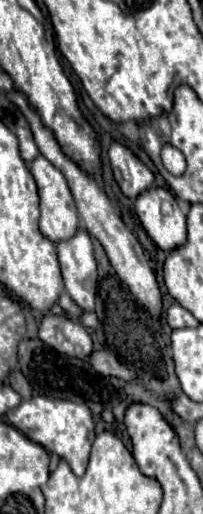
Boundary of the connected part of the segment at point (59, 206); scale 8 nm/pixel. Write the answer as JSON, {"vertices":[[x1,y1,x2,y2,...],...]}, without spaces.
{"vertices":[[38,155,32,163,30,163,30,173,38,185,38,195,40,195,40,231,52,241,52,243,58,243,58,241,64,241,64,239,70,239,80,221,78,221,78,211,76,211,76,203,72,199,72,193,68,189,68,183,62,175,60,169,56,169,44,155]]}

